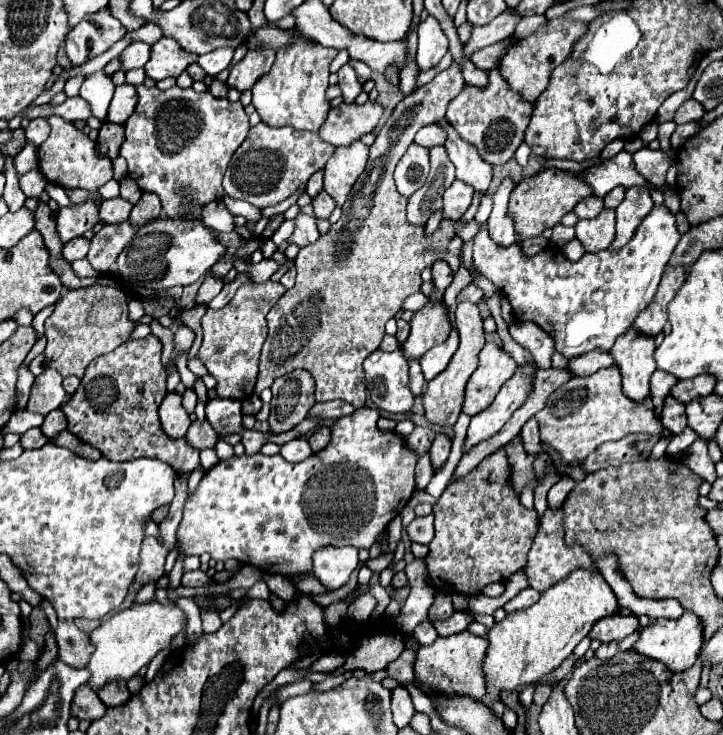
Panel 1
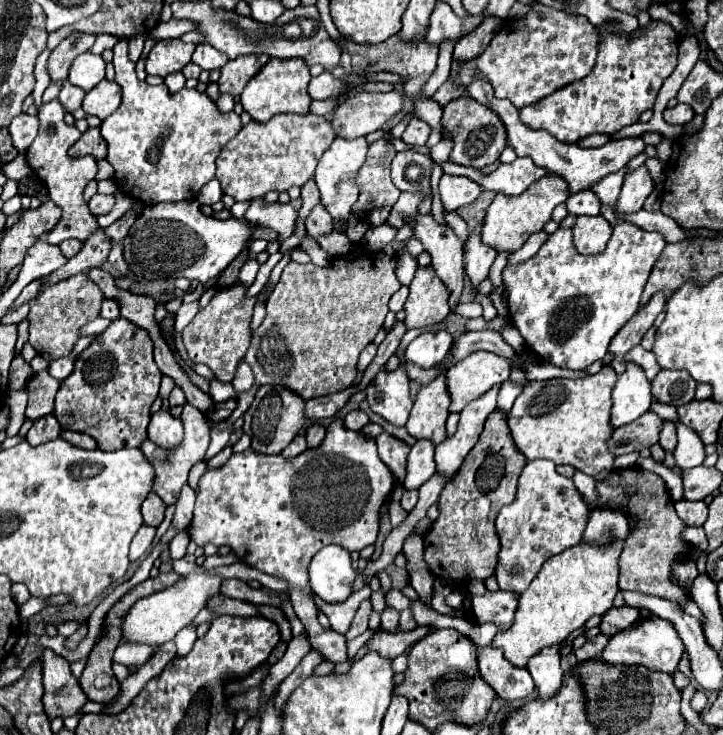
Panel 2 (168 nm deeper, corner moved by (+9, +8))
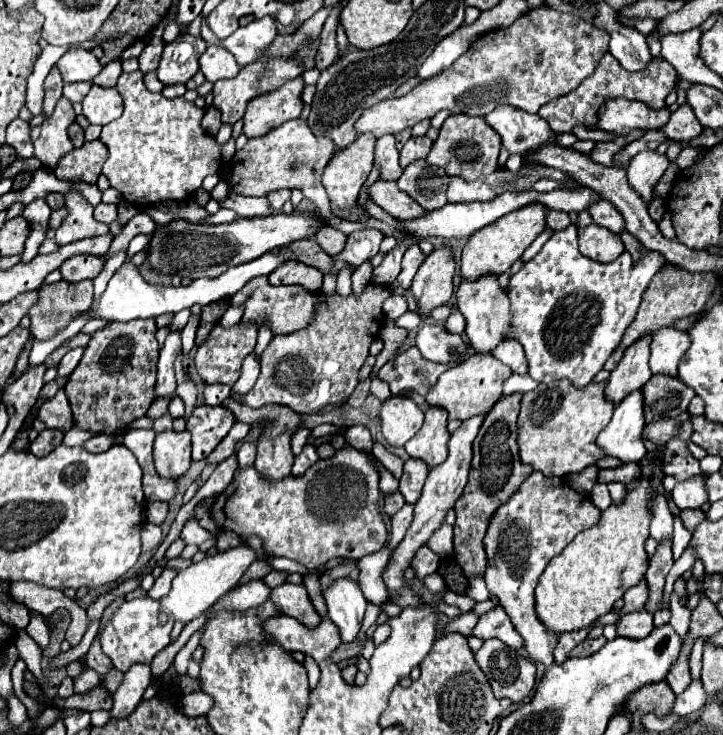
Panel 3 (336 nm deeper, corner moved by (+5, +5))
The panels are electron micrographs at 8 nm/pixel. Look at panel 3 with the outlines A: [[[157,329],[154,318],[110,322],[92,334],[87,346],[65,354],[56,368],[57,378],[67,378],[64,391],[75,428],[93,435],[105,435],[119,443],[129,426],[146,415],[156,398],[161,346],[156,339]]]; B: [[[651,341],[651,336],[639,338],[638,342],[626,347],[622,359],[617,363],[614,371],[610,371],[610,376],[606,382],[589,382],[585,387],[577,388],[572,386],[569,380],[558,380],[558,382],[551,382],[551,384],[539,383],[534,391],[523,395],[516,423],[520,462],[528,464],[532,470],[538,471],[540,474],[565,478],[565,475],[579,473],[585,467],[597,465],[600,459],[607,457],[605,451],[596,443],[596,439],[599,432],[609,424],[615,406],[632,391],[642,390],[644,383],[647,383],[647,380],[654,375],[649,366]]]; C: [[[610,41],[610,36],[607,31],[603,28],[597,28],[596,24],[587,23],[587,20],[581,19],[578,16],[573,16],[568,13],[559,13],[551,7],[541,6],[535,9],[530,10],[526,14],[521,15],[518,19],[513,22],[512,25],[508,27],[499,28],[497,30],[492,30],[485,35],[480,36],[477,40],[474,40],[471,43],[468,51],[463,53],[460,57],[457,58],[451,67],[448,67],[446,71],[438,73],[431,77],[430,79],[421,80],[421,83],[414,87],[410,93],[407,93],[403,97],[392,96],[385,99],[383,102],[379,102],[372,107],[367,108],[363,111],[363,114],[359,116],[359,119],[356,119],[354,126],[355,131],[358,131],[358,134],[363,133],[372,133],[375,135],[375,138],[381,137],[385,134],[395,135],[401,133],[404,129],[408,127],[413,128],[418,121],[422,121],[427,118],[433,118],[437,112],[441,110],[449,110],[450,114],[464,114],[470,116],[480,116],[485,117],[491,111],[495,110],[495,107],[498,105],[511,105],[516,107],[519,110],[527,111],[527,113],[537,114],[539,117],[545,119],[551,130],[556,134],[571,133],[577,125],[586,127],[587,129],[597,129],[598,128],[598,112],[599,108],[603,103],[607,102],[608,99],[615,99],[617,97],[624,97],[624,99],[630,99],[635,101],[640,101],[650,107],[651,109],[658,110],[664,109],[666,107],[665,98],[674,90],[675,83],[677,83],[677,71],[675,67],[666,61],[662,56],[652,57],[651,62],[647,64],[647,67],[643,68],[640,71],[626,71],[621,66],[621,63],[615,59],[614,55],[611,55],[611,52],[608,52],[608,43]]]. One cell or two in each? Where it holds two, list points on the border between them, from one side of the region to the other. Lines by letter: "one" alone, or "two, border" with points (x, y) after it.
A: two, border (84, 348), (80, 361), (67, 378)
B: two, border (606, 382), (603, 386), (604, 394), (616, 405)
C: two, border (608, 52), (598, 61), (590, 75), (569, 92), (543, 104), (537, 113)

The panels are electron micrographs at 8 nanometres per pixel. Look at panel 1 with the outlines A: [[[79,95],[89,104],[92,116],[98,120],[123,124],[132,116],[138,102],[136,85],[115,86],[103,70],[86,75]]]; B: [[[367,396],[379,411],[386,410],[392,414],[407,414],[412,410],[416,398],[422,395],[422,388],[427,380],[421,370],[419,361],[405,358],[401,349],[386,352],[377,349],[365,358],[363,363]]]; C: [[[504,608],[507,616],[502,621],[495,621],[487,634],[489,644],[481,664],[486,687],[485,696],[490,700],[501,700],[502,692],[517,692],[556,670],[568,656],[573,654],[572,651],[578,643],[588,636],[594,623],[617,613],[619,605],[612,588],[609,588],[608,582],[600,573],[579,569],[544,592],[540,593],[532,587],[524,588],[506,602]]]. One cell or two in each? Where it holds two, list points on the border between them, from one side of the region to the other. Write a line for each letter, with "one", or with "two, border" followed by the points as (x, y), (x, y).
A: two, border (115, 86), (113, 96), (107, 107), (107, 120)
B: two, border (409, 361), (407, 363), (407, 385), (415, 398)
C: two, border (541, 593), (539, 598), (526, 608), (507, 613)

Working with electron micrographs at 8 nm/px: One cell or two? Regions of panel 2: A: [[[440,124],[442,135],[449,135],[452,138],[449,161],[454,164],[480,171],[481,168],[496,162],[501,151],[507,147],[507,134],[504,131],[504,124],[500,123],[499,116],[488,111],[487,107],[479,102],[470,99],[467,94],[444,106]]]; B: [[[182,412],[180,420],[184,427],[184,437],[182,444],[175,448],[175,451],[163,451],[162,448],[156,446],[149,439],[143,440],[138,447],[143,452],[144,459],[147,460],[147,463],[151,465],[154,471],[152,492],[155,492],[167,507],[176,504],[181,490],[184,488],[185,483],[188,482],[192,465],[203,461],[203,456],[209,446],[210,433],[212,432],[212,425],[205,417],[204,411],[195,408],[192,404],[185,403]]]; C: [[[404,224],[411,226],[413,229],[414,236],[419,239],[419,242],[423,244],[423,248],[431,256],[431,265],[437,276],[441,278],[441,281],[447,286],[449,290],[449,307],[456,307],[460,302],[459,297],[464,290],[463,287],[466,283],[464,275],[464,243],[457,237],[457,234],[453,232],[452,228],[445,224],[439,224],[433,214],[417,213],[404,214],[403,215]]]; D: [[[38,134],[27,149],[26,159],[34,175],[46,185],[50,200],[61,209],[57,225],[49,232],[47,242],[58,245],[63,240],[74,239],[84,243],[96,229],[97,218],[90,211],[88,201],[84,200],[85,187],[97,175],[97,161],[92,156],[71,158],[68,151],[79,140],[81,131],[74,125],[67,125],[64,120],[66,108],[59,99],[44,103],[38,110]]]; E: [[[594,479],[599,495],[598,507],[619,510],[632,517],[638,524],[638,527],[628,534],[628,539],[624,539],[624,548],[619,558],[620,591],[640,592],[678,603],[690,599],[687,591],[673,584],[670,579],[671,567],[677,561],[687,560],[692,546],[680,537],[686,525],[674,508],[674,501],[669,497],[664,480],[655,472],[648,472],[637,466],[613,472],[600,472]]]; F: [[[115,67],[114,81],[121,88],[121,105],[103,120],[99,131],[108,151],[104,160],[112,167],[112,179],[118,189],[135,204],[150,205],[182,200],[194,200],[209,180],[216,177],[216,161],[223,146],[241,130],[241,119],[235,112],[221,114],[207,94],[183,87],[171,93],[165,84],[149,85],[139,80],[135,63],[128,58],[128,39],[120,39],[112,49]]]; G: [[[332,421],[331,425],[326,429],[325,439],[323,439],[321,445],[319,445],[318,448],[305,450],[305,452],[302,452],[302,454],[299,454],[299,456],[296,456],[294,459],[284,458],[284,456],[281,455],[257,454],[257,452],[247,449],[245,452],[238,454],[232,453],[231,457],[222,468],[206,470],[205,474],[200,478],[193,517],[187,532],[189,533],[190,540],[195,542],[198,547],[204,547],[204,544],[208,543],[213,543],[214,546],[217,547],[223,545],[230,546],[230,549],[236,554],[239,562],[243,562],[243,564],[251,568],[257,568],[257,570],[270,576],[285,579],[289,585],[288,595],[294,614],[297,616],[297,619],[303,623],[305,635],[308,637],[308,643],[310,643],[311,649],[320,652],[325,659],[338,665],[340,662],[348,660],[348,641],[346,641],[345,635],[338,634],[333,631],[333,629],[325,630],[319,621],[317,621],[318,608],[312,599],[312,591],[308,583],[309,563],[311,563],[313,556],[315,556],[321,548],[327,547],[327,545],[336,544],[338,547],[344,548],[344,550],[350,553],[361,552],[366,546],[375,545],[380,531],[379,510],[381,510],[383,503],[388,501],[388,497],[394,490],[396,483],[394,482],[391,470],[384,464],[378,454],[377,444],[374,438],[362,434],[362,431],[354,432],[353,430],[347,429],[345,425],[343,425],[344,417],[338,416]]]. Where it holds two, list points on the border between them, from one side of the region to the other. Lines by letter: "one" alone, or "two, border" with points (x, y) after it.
A: one
B: one
C: one
D: one
E: one
F: one
G: one

